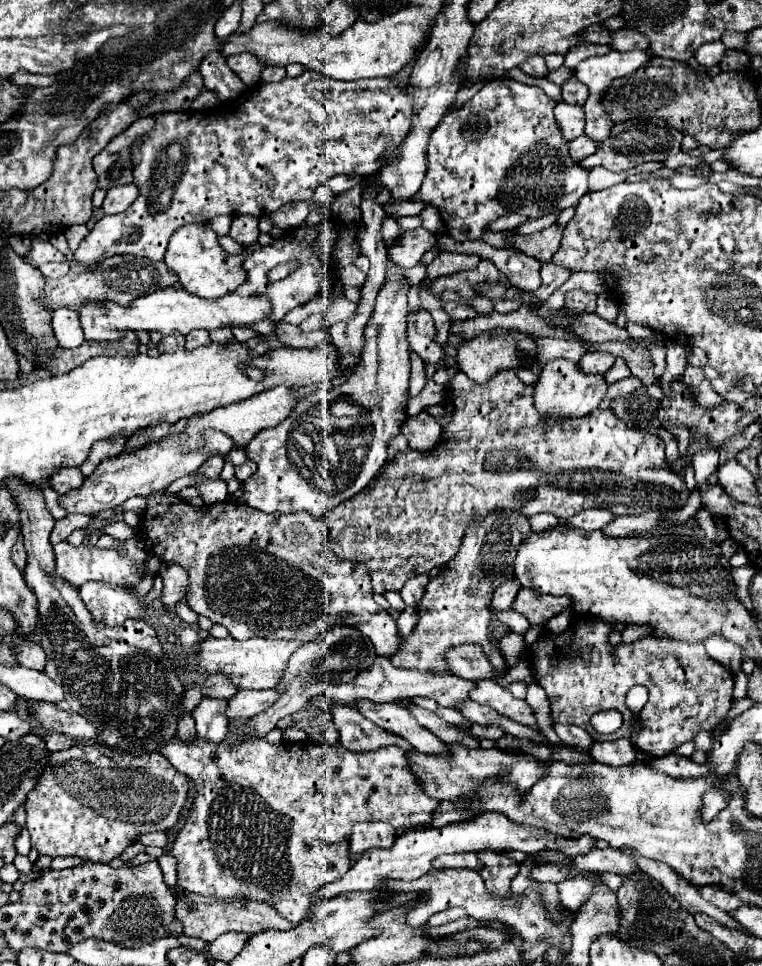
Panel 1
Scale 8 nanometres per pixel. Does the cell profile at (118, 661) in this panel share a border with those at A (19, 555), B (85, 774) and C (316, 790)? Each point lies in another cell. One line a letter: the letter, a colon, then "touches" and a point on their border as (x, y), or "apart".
A: touches (25, 552)
B: touches (118, 748)
C: touches (166, 742)

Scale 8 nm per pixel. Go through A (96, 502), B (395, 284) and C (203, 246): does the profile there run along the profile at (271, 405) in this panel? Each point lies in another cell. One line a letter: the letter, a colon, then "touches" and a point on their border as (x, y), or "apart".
A: touches (203, 439)
B: touches (272, 426)
C: apart

